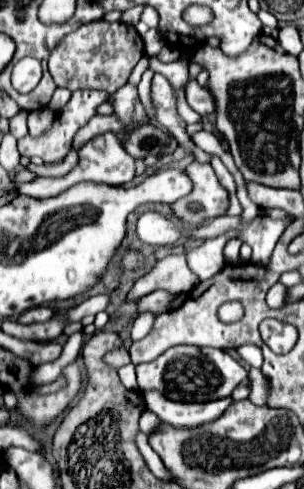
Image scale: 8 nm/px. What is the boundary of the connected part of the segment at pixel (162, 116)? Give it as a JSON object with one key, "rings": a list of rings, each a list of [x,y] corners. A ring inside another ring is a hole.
{"rings":[[[155,74],[151,80],[151,104],[155,108],[155,120],[177,138],[181,148],[193,154],[197,162],[211,162],[211,154],[205,154],[201,148],[197,148],[189,134],[185,134],[185,122],[179,118],[175,106],[175,92],[163,74]]]}

